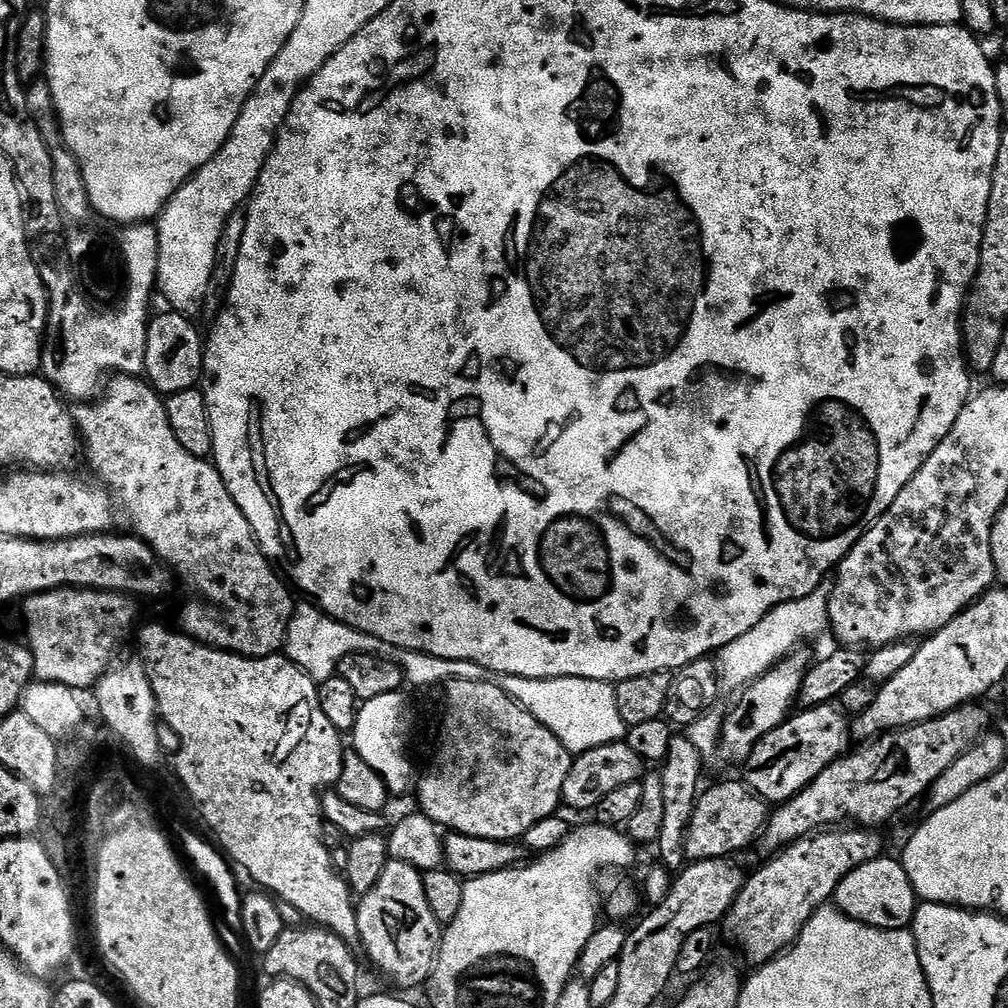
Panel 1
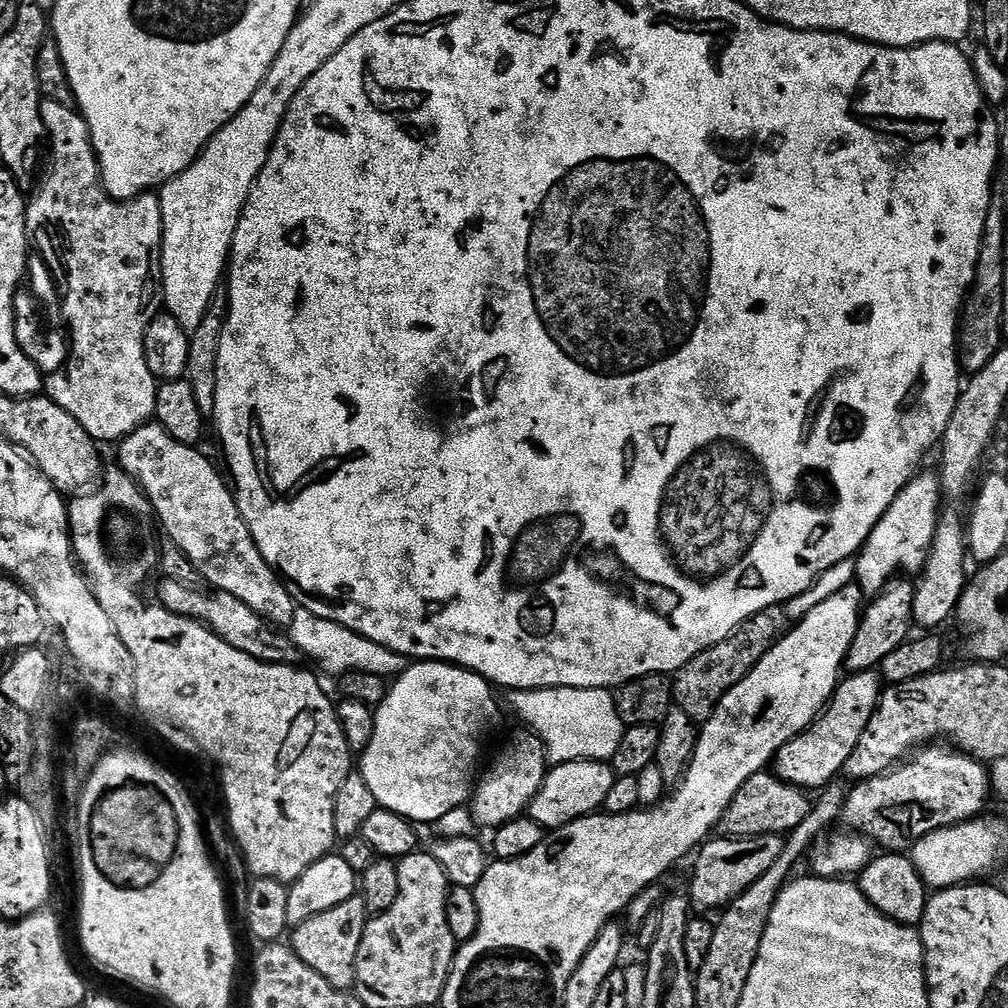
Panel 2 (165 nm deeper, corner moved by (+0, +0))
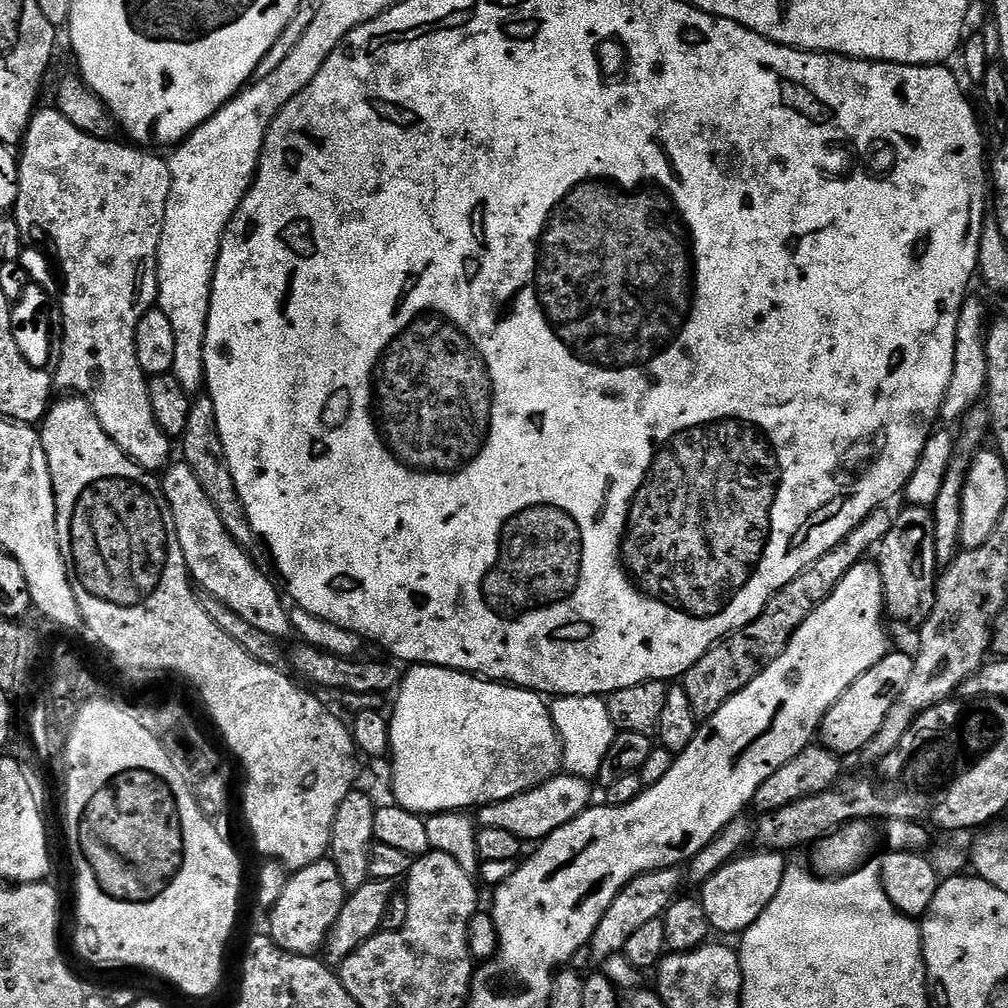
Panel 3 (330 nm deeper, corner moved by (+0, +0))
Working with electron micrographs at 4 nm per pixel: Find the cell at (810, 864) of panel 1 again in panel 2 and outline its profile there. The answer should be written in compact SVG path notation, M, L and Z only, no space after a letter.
M924 746L892 771L853 783L848 790L842 824L856 832L865 832L884 847L881 849L900 854L934 830L977 819L987 800L990 800L990 772L981 761L952 746Z

